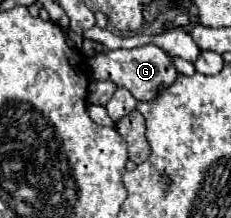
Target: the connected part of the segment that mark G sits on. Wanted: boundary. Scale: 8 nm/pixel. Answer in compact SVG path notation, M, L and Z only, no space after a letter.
M152 43L136 49L116 49L96 55L88 60L87 71L92 80L106 79L120 87L126 87L136 97L136 101L154 101L160 95L160 91L170 87L178 77L172 55L168 55L164 49Z

